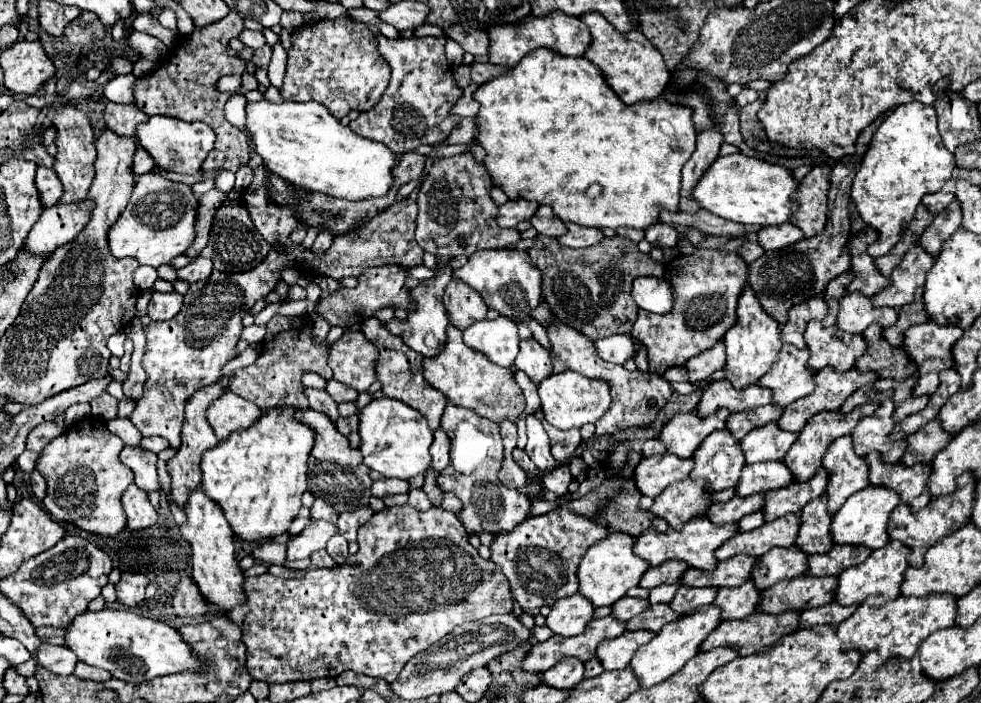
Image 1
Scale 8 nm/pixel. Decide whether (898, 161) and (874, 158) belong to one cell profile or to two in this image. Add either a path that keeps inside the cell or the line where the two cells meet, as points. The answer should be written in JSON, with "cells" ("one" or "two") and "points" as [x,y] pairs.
{"cells":"one","points":[[884,153]]}

